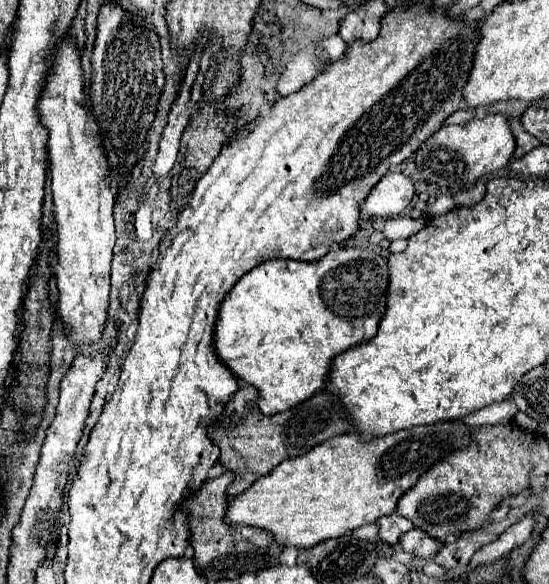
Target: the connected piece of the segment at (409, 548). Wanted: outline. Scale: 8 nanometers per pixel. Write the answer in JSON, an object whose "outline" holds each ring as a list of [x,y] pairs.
{"outline":[[[414,528],[410,532],[406,532],[402,538],[400,538],[400,546],[402,550],[414,554],[416,558],[434,558],[434,554],[440,550],[440,542],[430,538],[426,532]]]}

